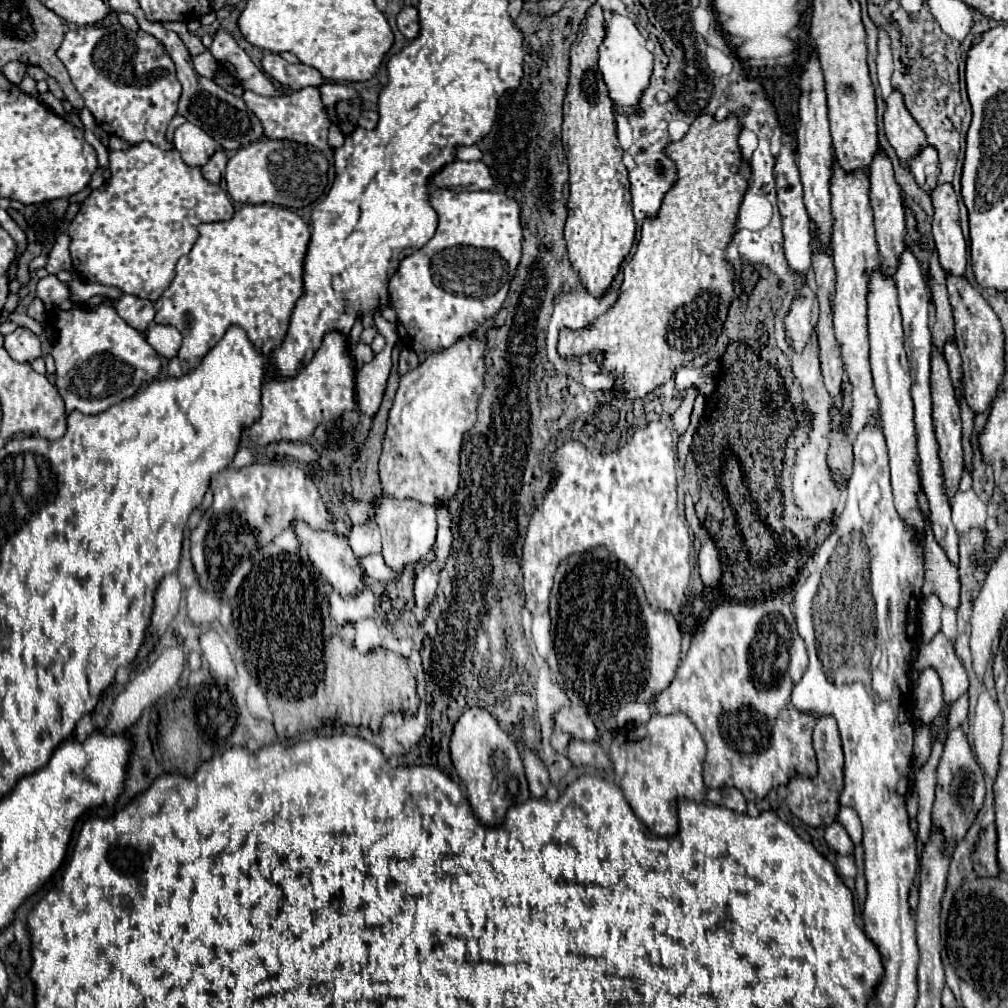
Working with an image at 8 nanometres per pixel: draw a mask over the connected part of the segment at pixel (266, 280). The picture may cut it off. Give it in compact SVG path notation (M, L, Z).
M245 204L231 220L199 224L199 238L193 250L177 262L177 274L163 296L157 300L155 324L173 326L181 332L183 342L179 348L179 362L183 372L199 366L203 356L223 338L225 330L233 324L241 326L249 340L255 342L259 352L271 352L281 346L295 300L303 294L303 258L309 242L309 228L289 208L275 204Z

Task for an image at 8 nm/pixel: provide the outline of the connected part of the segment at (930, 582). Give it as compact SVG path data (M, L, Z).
M927 526L925 532L925 556L924 556L924 584L922 595L927 598L929 594L937 594L947 608L959 606L959 576L957 566L951 564L945 556L945 552L937 546L933 540L931 528Z

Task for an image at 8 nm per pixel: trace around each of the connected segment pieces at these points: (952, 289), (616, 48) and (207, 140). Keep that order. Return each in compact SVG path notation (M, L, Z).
M947 276L947 290L953 306L957 346L963 358L965 400L975 414L983 414L991 408L1005 376L1005 334L997 314L991 310L985 298L967 284L965 278Z
M611 14L609 22L605 24L605 40L599 48L599 70L603 74L603 80L609 88L609 96L613 102L617 102L613 108L615 112L631 114L635 112L635 106L641 98L641 92L649 84L649 76L653 70L653 54L645 46L645 38L639 34L635 22L629 16Z
M185 122L175 130L173 146L181 152L181 158L189 166L203 166L215 152L217 142L199 126Z

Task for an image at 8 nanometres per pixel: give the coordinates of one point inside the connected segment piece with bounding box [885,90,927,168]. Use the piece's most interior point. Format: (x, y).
(904, 135)

